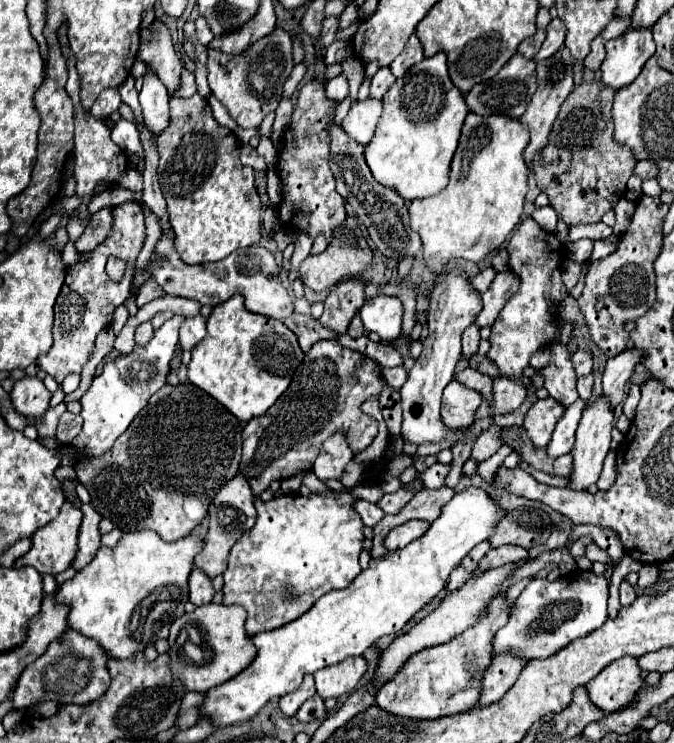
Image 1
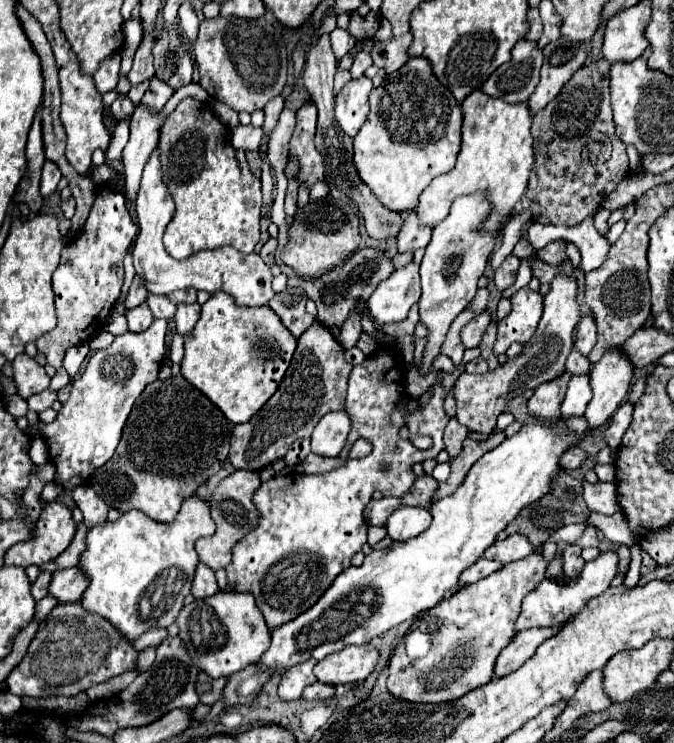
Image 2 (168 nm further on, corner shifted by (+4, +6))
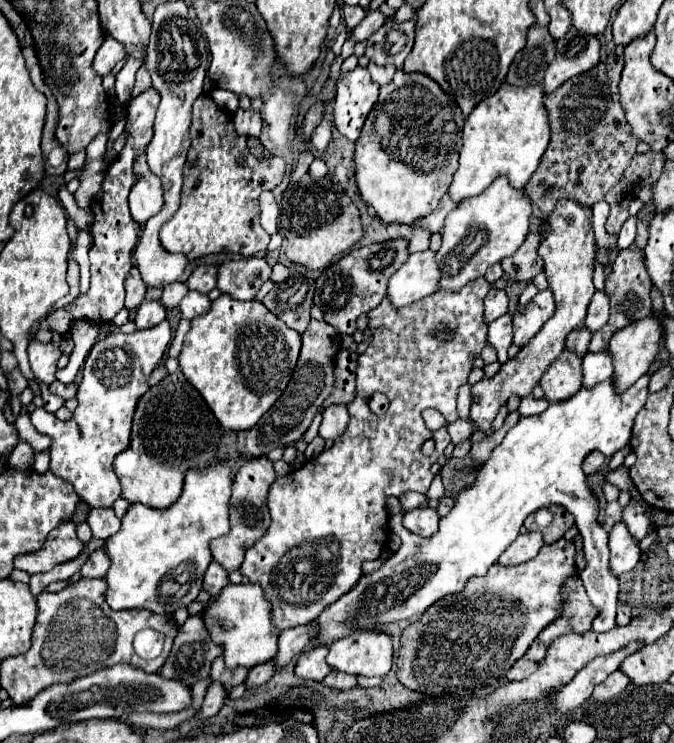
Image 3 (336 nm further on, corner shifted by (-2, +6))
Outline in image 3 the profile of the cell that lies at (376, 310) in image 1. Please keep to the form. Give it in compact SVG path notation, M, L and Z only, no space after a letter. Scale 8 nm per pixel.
M427 249L421 253L413 253L389 279L387 297L395 307L411 305L413 301L433 295L439 289L439 279L441 271L435 261L435 251Z

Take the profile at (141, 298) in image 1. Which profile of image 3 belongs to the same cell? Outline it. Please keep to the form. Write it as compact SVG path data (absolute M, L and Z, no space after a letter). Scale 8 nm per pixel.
M133 267L125 279L125 307L127 309L137 309L139 303L145 299L145 291L147 291L147 285L143 283L141 279L141 273L137 267Z

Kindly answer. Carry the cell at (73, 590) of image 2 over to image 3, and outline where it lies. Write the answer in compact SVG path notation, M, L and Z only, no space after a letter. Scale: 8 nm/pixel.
M99 547L85 561L85 565L81 569L81 575L83 577L105 577L109 565L111 565L111 559L109 559L105 547Z

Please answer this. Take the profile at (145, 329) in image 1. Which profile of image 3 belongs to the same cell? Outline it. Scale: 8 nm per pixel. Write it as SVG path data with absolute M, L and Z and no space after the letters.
M143 301L137 307L137 317L135 317L137 329L151 329L159 325L163 319L165 319L165 307L161 305L161 301Z

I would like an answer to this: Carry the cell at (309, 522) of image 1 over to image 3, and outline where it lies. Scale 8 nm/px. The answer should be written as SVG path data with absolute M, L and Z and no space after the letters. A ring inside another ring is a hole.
M479 277L459 291L439 289L437 293L401 309L393 307L389 297L385 297L375 309L367 313L367 329L371 329L373 339L365 353L357 359L357 397L347 405L347 429L343 437L339 437L339 443L333 443L329 449L321 451L301 469L275 479L269 489L267 503L271 525L267 527L265 535L251 549L247 549L245 561L241 565L241 573L247 575L251 583L259 583L273 603L273 623L281 631L313 621L325 607L335 603L341 595L349 593L357 585L363 575L361 565L365 561L377 559L389 539L389 497L403 495L407 491L427 493L435 477L431 473L431 465L439 459L451 437L447 427L437 431L427 429L421 413L431 407L437 409L447 419L447 423L457 419L457 391L467 383L467 377L473 369L473 359L481 355L481 349L487 345L483 299L489 289L491 283L487 283L485 277ZM441 331L451 333L451 337L437 337ZM375 391L383 391L389 399L389 409L383 415L371 413L367 405L367 397ZM427 439L435 441L435 451L429 457L421 453L421 445Z

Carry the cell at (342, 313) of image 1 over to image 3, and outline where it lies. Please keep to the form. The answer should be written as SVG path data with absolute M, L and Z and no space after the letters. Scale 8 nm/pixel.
M389 239L383 243L353 249L343 255L335 265L321 271L315 285L315 305L323 311L323 321L333 325L339 333L353 335L359 315L371 311L387 295L389 277L407 261L407 239Z

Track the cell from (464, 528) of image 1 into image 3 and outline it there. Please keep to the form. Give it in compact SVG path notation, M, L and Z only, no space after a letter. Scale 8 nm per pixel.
M649 373L639 377L629 389L619 393L613 377L593 385L581 387L573 397L551 403L543 413L521 417L521 421L505 435L503 443L491 453L475 485L459 493L455 507L441 519L439 531L433 537L413 535L402 525L404 512L390 517L389 531L401 539L397 553L393 553L379 571L363 575L351 593L343 595L335 605L329 605L319 615L319 645L351 635L359 629L373 629L391 621L417 621L425 609L437 599L463 591L469 577L485 575L497 563L499 555L515 541L523 521L537 509L557 503L565 507L581 531L585 543L587 567L581 571L583 587L589 599L597 605L599 617L593 621L595 633L605 633L615 627L619 583L609 567L607 531L599 525L599 499L583 477L583 461L591 451L601 451L613 457L631 439L635 415L645 405L649 395Z

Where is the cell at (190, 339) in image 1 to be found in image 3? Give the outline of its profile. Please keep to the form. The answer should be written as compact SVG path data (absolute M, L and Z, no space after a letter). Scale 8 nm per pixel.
M189 291L189 293L183 297L179 309L181 309L183 317L193 319L193 317L197 317L197 315L207 313L207 311L211 309L211 301L209 301L207 295L203 295L203 293L199 293L199 291Z

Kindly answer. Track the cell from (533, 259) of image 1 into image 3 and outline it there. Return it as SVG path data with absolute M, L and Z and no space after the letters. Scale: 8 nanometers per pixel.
M549 289L539 291L533 301L525 307L525 313L515 313L513 315L513 343L523 347L527 345L539 329L549 321L555 313L555 299Z

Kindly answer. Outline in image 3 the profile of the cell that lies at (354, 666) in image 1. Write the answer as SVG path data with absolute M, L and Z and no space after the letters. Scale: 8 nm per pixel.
M359 631L335 641L329 647L327 663L351 675L385 677L393 661L393 643L387 633Z

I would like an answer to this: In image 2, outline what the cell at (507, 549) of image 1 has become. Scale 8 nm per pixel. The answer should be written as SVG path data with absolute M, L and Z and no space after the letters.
M509 535L503 541L495 541L495 545L491 545L483 553L483 557L495 559L501 563L511 563L511 561L519 561L531 553L533 553L533 545L529 545L529 541L525 537Z

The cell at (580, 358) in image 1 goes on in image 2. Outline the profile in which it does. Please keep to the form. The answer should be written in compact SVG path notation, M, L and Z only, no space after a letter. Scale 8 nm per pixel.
M585 315L579 325L577 325L577 333L575 333L575 351L579 351L583 357L589 355L589 351L593 349L595 341L597 341L597 331L595 331L595 321L591 315Z

